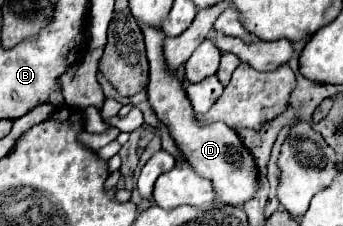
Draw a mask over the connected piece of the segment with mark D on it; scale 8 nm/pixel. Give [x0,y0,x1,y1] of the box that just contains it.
[138,22,258,206]

